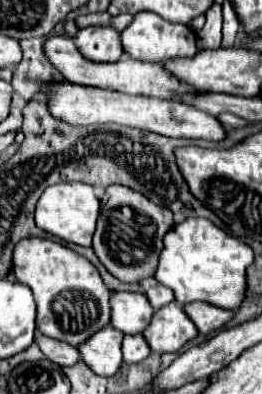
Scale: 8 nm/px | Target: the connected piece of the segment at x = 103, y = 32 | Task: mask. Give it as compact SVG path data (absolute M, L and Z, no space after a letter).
M88 26L74 38L80 52L94 62L116 62L124 50L120 32L112 26Z

